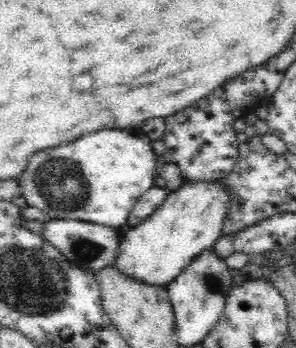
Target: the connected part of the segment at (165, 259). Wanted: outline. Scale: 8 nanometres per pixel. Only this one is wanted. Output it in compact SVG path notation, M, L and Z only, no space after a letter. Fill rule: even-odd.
M221 181L197 182L185 184L169 192L161 206L137 226L131 227L122 236L117 257L112 264L129 279L141 280L141 283L166 286L181 274L187 264L212 248L222 235L221 224L228 214L229 194Z

